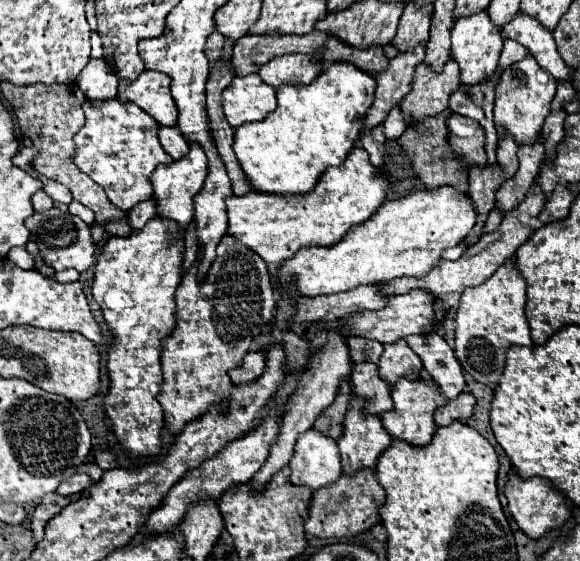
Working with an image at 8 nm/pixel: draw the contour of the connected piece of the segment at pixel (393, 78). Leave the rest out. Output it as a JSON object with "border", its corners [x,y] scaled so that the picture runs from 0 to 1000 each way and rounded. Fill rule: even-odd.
{"border":[[[717,80],[710,94],[686,94],[672,109],[669,123],[648,137],[652,155],[648,155],[645,184],[631,201],[631,216],[628,216],[631,230],[659,219],[672,201],[672,194],[697,176],[697,169],[710,155],[714,119],[731,109],[731,98],[734,98],[734,80]]]}

